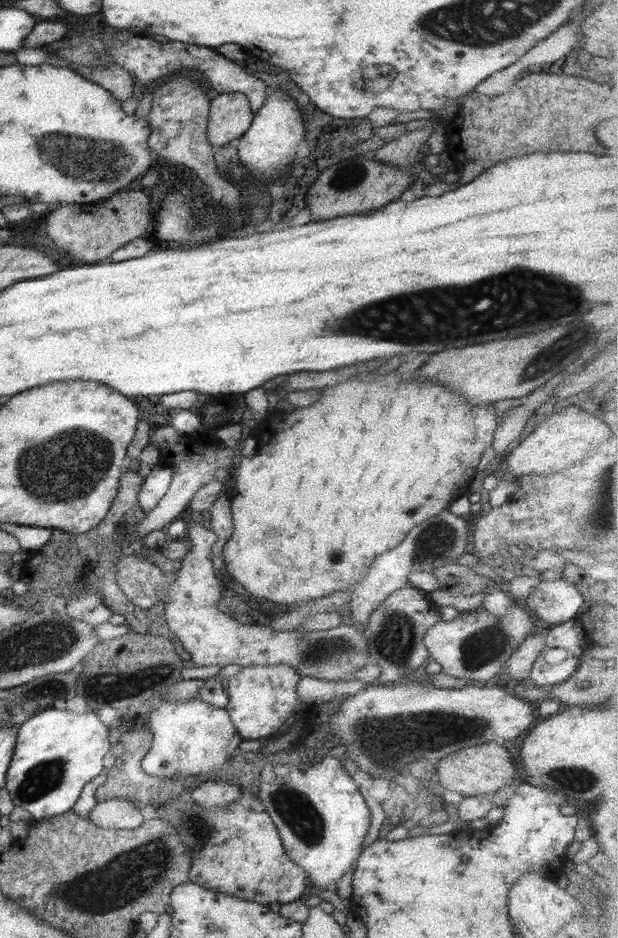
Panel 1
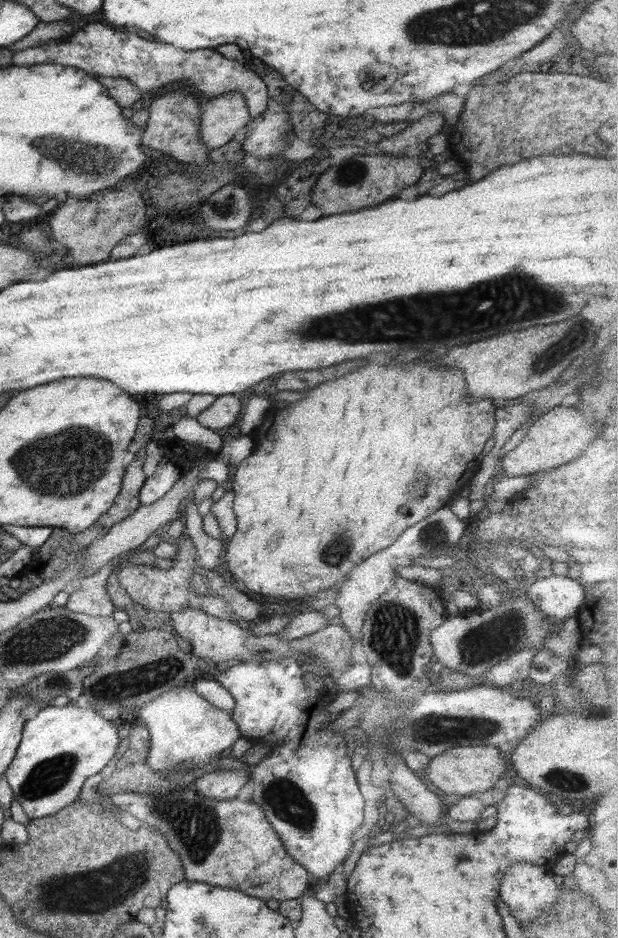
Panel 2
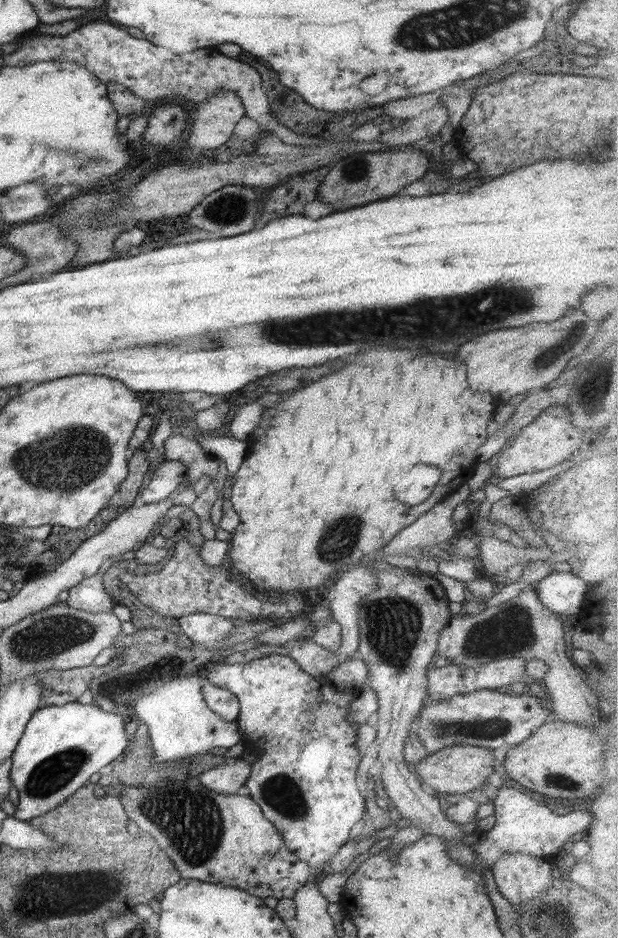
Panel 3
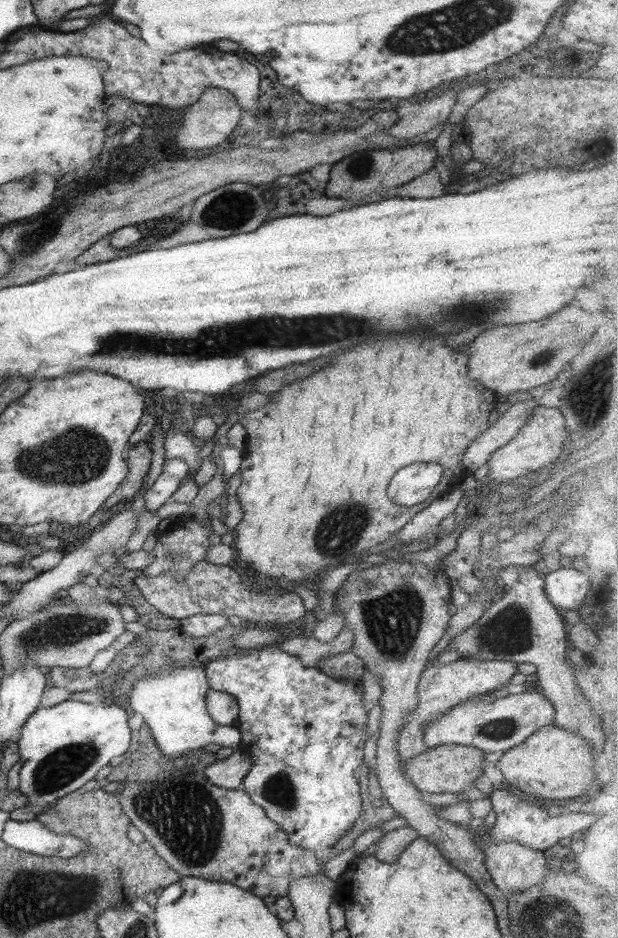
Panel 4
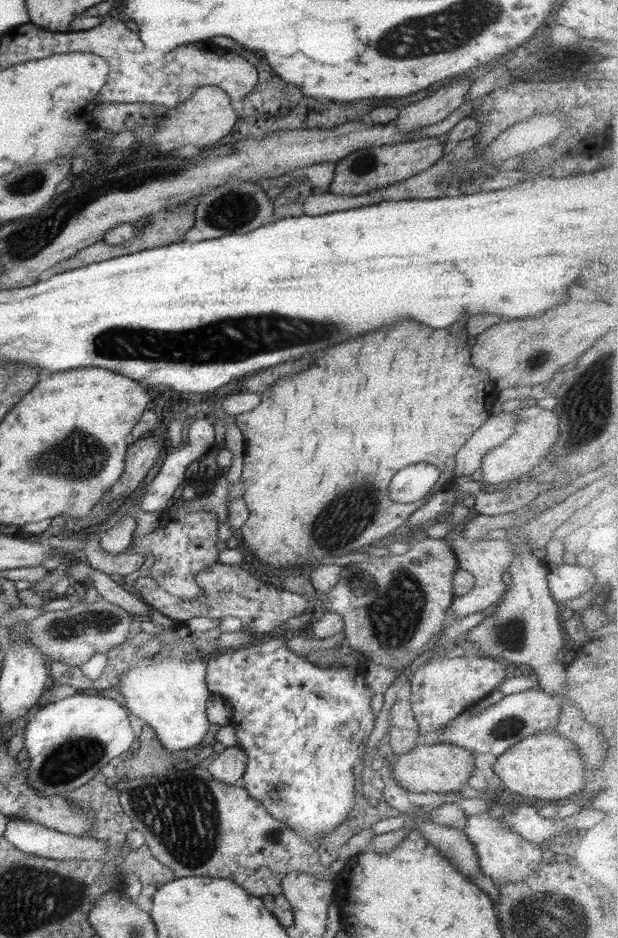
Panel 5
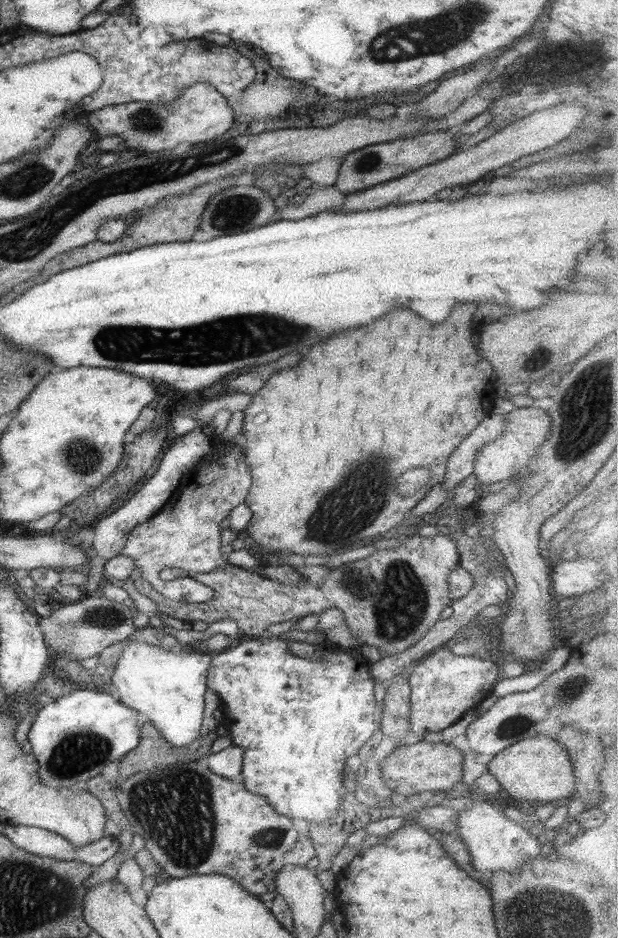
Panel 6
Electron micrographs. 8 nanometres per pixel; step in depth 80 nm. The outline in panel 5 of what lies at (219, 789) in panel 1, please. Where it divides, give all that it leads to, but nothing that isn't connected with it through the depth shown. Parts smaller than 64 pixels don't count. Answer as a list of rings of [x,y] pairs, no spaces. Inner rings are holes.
[[[239,746],[226,748],[222,753],[212,758],[205,765],[206,771],[223,784],[239,784],[243,776],[246,762],[246,754]]]

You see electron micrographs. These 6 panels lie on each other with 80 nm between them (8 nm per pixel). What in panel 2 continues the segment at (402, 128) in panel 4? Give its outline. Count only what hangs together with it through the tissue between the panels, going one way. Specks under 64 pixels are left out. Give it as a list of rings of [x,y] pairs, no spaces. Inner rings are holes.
[[[432,112],[417,118],[417,122],[413,126],[408,126],[405,130],[401,130],[395,136],[395,140],[381,140],[379,142],[379,150],[385,156],[393,156],[393,152],[397,154],[405,154],[407,146],[413,144],[421,144],[425,142],[429,136],[433,136],[437,130],[441,130],[443,117],[438,112]]]

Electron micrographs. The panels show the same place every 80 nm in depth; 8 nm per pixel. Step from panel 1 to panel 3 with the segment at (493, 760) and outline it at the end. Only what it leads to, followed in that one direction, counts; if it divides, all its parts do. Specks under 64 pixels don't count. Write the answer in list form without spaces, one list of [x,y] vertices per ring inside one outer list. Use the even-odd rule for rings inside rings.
[[[465,745],[448,746],[437,752],[428,754],[421,763],[411,766],[411,770],[418,776],[420,783],[430,786],[437,791],[437,796],[465,793],[467,795],[484,787],[487,777],[493,772],[493,750]]]

